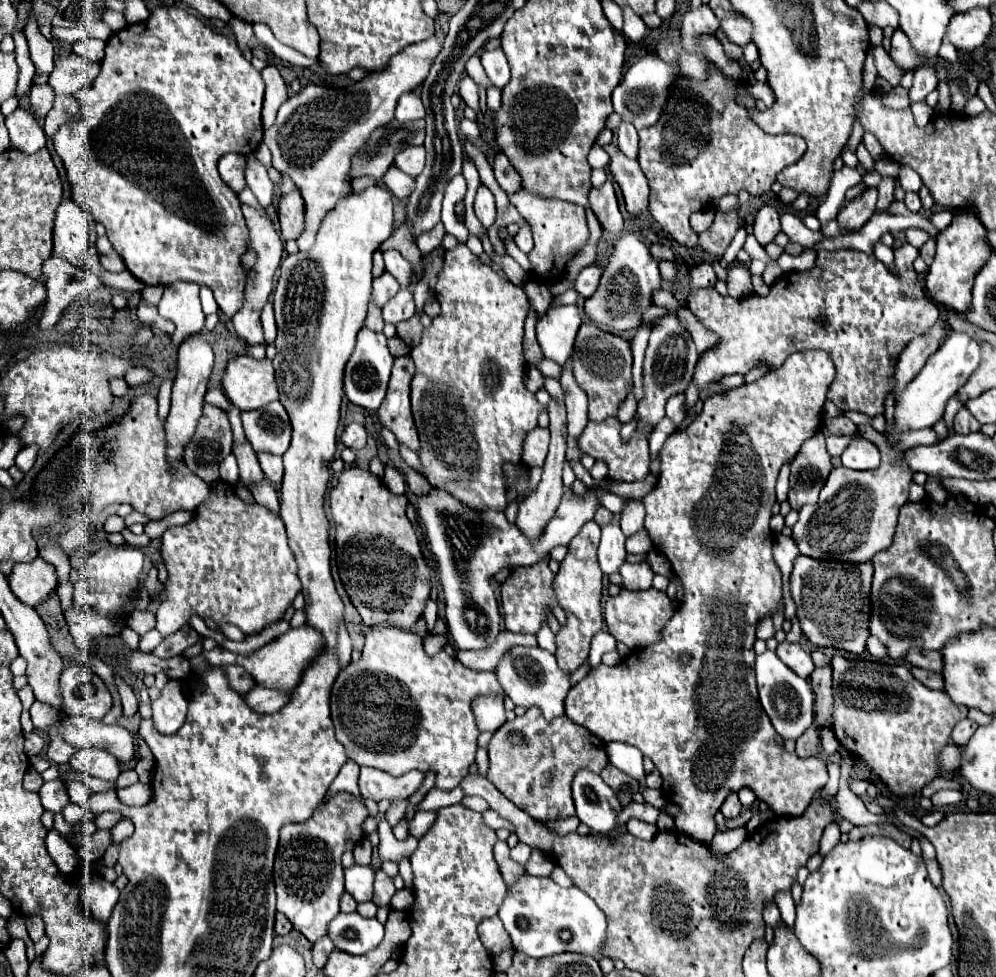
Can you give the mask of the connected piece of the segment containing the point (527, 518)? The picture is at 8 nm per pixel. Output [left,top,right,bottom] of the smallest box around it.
[516,400,566,538]

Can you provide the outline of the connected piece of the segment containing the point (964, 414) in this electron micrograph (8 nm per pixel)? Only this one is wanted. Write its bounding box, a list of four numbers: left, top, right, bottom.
[954,408,980,434]

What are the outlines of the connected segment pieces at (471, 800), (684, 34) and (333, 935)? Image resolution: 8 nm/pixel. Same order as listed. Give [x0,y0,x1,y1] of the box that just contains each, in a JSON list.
[[462,796,489,813],[680,4,718,52],[328,912,384,950]]

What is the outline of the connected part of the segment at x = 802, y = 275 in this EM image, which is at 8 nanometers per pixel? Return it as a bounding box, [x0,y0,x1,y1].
[690,244,938,416]

